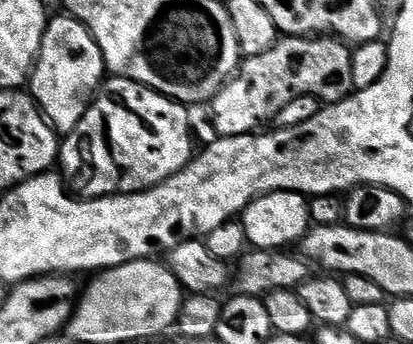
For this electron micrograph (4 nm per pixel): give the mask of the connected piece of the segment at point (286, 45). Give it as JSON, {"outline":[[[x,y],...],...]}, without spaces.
{"outline":[[[281,37],[274,47],[267,49],[265,53],[258,55],[250,55],[242,62],[238,72],[232,79],[226,83],[225,88],[217,94],[211,101],[211,108],[213,107],[213,127],[217,130],[218,136],[224,137],[226,135],[251,135],[258,130],[260,123],[272,124],[279,112],[289,104],[289,102],[298,95],[315,95],[321,100],[322,104],[328,105],[330,103],[337,103],[340,99],[346,99],[347,96],[354,94],[355,88],[352,83],[352,59],[353,51],[341,39],[337,37]]]}

